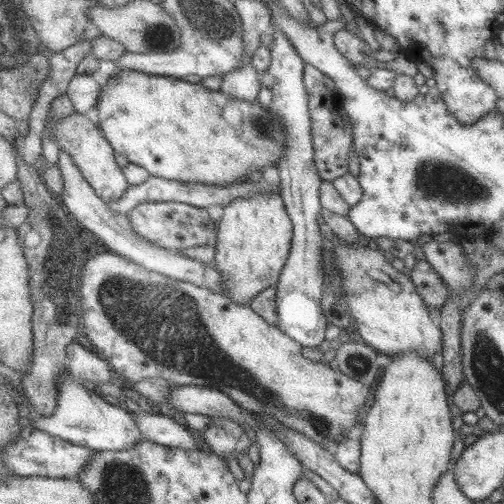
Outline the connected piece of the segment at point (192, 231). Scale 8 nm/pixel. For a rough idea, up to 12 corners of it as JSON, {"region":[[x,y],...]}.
{"region":[[143,202],[131,224],[147,240],[184,252],[218,238],[205,208]]}

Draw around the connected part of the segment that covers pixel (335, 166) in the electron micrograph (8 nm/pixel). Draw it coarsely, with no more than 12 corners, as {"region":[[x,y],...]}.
{"region":[[311,64],[315,162],[321,178],[349,173],[354,123],[330,76]]}

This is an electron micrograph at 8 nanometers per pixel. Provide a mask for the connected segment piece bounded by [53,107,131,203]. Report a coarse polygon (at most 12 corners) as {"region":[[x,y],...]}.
{"region":[[99,110],[53,121],[53,136],[105,202],[131,184]]}

